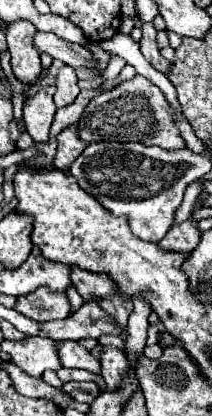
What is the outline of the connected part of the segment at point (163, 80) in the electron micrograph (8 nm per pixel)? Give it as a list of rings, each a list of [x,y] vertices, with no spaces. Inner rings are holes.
[[[118,33],[116,37],[110,37],[110,41],[100,41],[98,43],[108,55],[118,55],[122,57],[126,63],[130,63],[140,75],[144,75],[146,79],[150,79],[152,83],[156,83],[162,93],[166,95],[166,99],[170,101],[170,105],[178,111],[180,105],[178,105],[178,99],[176,99],[176,93],[174,93],[174,85],[168,83],[168,77],[160,71],[156,71],[144,57],[142,53],[138,51],[138,43],[130,37],[130,35],[124,35],[124,33]]]

